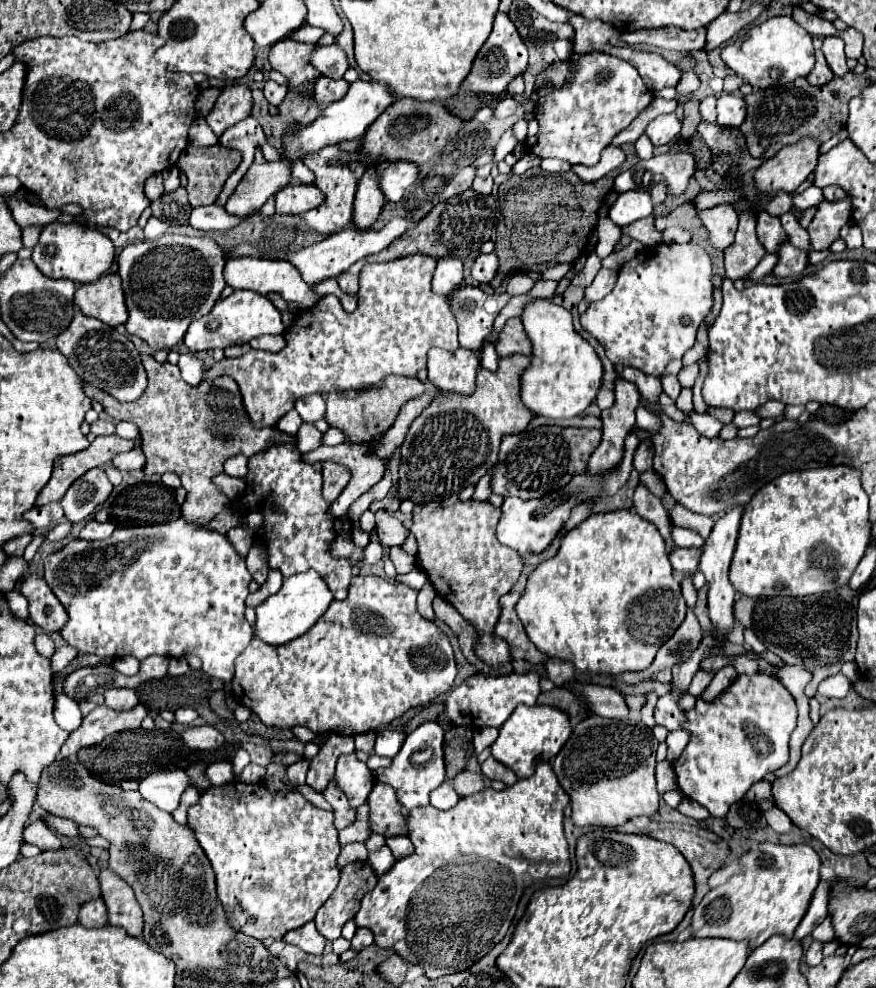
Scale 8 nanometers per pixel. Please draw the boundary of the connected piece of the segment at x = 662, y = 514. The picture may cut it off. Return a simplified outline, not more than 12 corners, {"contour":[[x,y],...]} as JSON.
{"contour":[[638,485],[634,509],[652,521],[672,551],[672,521],[646,487]]}

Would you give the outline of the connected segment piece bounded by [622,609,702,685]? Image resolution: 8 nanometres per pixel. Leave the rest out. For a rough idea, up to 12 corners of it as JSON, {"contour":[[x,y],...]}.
{"contour":[[692,609],[644,671],[624,673],[624,683],[652,681],[662,669],[690,659],[702,641]]}

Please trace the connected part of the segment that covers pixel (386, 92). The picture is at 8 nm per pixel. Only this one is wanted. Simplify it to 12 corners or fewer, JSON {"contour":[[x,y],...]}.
{"contour":[[354,81],[342,101],[322,111],[296,137],[286,159],[358,139],[388,105],[390,87]]}

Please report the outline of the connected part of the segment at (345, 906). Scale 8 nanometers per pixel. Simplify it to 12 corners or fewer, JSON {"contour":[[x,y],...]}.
{"contour":[[354,861],[316,913],[316,927],[328,939],[340,937],[378,883],[368,861]]}

